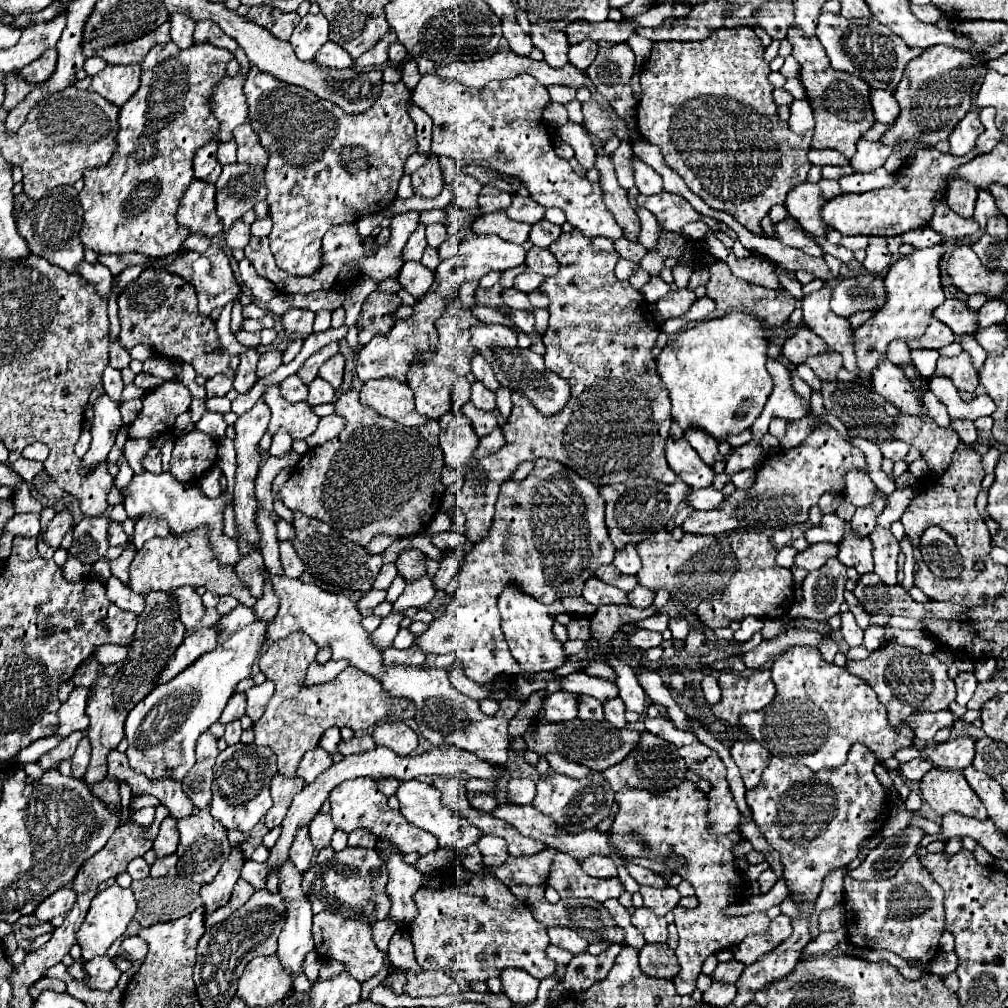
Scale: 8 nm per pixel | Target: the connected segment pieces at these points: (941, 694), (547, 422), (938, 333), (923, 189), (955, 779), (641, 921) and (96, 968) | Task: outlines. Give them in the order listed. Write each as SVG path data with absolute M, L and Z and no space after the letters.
M896 642L882 644L866 660L846 662L846 670L860 676L874 688L874 692L878 694L878 700L886 706L890 726L894 728L894 732L906 738L914 738L914 730L904 722L906 718L920 712L944 710L956 698L956 686L948 678L946 666L936 656L922 654L916 648L900 646Z
M576 228L572 232L560 234L554 244L548 246L550 252L556 252L556 260L560 264L560 270L552 278L544 278L540 284L540 292L548 296L550 306L550 326L546 330L546 354L544 364L546 370L556 372L560 378L564 378L570 384L570 400L566 406L552 414L544 416L538 412L538 408L524 396L524 392L512 392L512 414L508 422L504 424L504 438L506 444L500 452L482 458L480 464L488 472L488 484L486 484L486 496L478 500L474 496L474 488L462 488L462 492L456 494L456 504L466 514L466 538L474 544L488 536L492 516L494 516L494 504L498 496L498 488L504 480L510 478L510 474L518 468L524 460L536 460L540 456L554 458L562 462L566 468L574 470L578 476L594 482L598 488L614 482L626 482L634 476L648 476L664 484L672 484L676 480L674 470L668 466L664 456L664 446L668 440L670 430L670 398L666 396L666 390L662 388L662 382L658 380L656 364L650 354L654 348L654 342L660 334L660 326L654 320L654 314L650 312L650 306L646 300L642 300L642 292L634 290L630 282L620 282L614 276L614 266L618 262L618 252L614 248L614 240L610 238L586 238Z
M932 318L932 322L930 322L928 330L924 332L924 336L918 338L918 340L912 340L908 346L912 350L918 350L918 348L936 348L938 350L938 348L954 342L954 338L956 338L954 332L946 324L942 324L936 318Z
M918 150L914 154L914 162L908 168L898 172L898 182L894 186L886 186L880 190L870 190L862 194L840 194L828 200L820 208L822 222L842 236L898 236L912 228L926 226L932 216L932 200L940 198L938 190L944 186L946 176L952 168L964 164L962 158L954 158L950 154L942 154L938 150Z
M940 768L930 770L922 778L922 796L938 816L958 812L970 818L988 818L986 806L982 804L982 800L978 800L960 772Z
M636 908L632 914L632 924L640 930L640 934L644 936L646 942L652 944L660 944L666 942L666 918L658 918L654 916L648 908Z
M108 954L86 962L84 968L90 976L88 986L94 990L112 990L120 978L120 970L116 968L114 958L110 958Z

